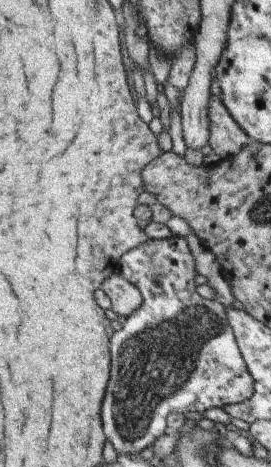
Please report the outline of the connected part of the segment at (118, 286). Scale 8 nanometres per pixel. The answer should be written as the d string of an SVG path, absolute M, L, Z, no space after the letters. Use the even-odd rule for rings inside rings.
M119 272L110 275L102 283L102 291L110 297L114 313L123 317L130 317L142 303L142 295L130 281L126 281Z

